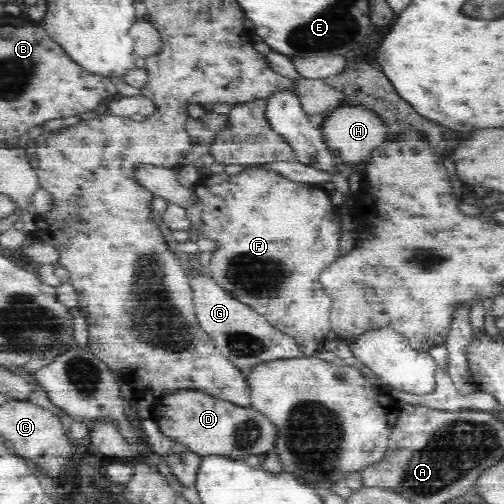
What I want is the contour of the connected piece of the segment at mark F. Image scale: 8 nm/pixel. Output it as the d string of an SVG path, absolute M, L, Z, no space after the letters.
M272 162L246 165L238 174L227 174L222 172L220 174L205 175L194 184L193 189L202 202L200 222L201 235L217 241L218 244L216 251L212 253L208 271L218 284L222 284L223 287L227 288L238 300L255 308L264 316L268 323L272 324L276 329L281 330L281 332L284 332L284 335L290 336L295 341L302 356L317 357L320 350L324 349L325 337L331 329L330 314L333 302L328 289L319 281L318 276L320 276L320 272L322 272L328 264L332 264L332 262L336 260L336 254L338 254L338 236L340 236L341 232L340 217L337 209L334 208L330 202L330 193L319 186L319 184L312 182L296 182L295 180L280 174L277 170L274 170L271 164Z

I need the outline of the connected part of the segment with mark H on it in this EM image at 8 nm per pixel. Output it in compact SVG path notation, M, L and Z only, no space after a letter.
M344 101L336 107L332 114L320 126L325 142L340 149L341 162L356 165L365 159L390 136L388 126L382 117L371 108L361 104L350 104Z

